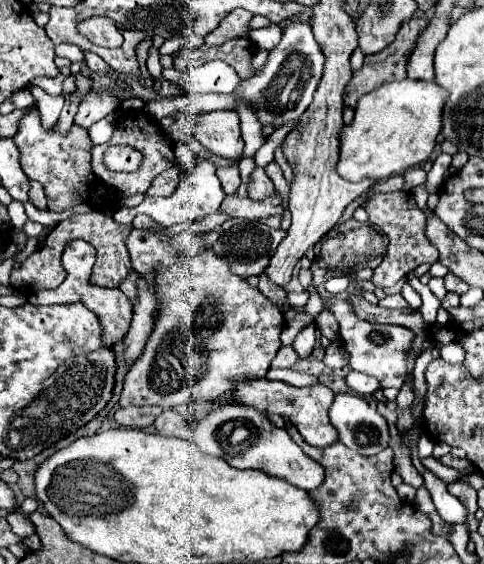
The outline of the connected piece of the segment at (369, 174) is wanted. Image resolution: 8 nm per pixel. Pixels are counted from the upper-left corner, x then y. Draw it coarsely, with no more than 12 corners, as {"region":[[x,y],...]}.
{"region":[[409,78],[365,94],[339,174],[385,180],[429,160],[445,88]]}

